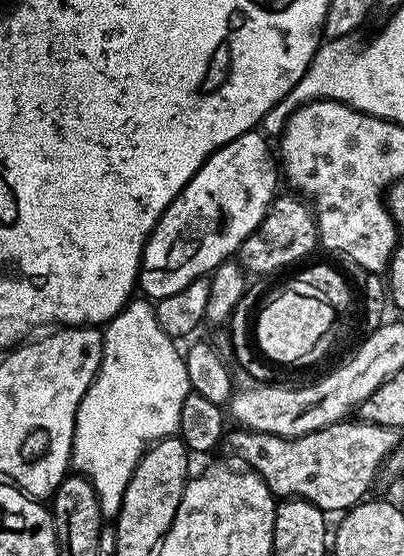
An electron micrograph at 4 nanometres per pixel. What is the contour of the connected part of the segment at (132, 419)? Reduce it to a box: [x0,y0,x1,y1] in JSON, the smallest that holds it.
[70,299,192,518]

